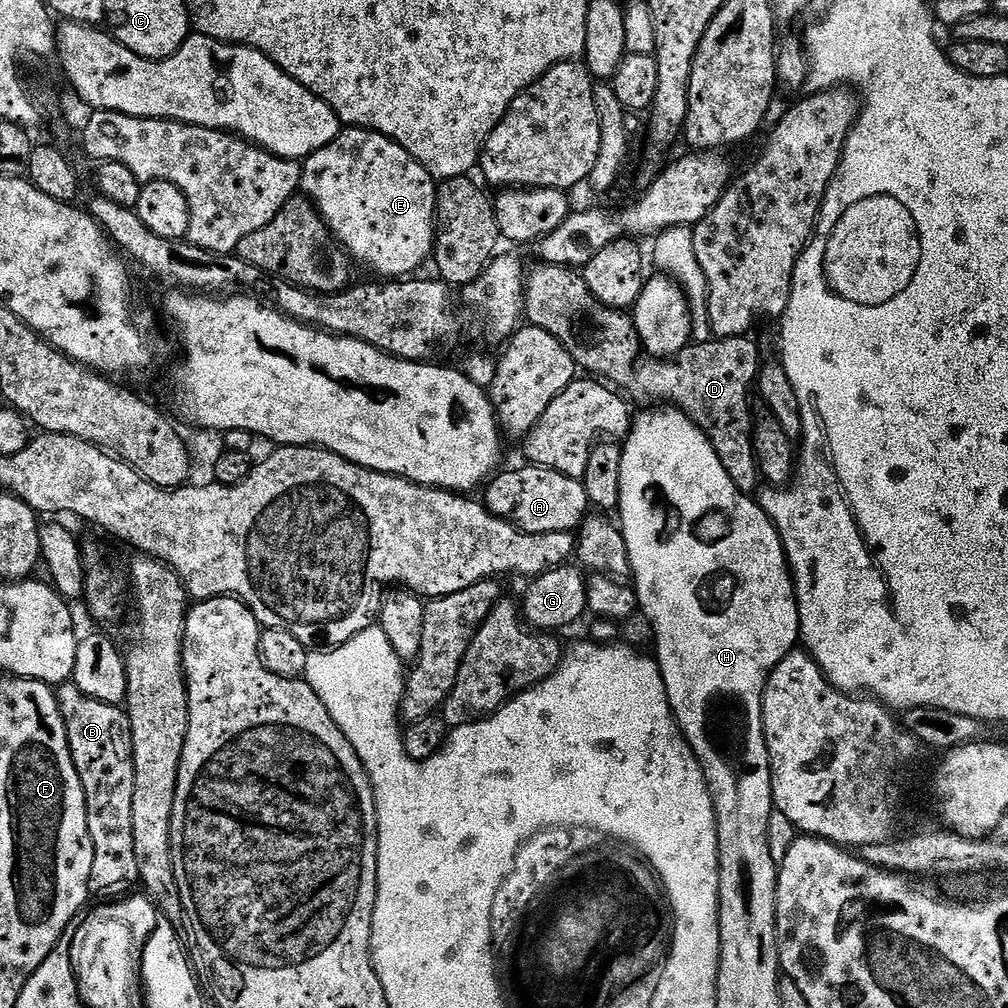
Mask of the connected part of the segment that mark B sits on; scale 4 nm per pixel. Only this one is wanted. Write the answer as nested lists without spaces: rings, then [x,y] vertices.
[[[71,682],[65,683],[58,692],[58,703],[60,706],[60,716],[64,719],[64,731],[72,731],[72,743],[67,745],[68,749],[76,748],[76,758],[73,760],[73,766],[80,764],[80,768],[77,770],[77,776],[80,779],[80,786],[88,784],[88,791],[84,793],[84,803],[92,800],[92,807],[96,808],[96,800],[105,803],[106,797],[102,794],[96,796],[96,788],[118,788],[117,782],[121,780],[131,781],[134,773],[132,770],[132,762],[130,759],[130,744],[126,739],[125,729],[120,729],[120,720],[122,724],[122,716],[119,712],[116,713],[115,703],[104,703],[100,699],[94,697],[88,697],[84,693],[80,693],[75,685]]]

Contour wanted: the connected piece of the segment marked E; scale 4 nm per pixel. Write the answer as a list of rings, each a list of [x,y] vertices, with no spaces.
[[[345,127],[344,140],[338,140],[333,135],[328,143],[322,148],[317,148],[315,152],[309,152],[303,157],[302,165],[304,171],[298,176],[299,181],[307,181],[308,188],[312,188],[312,193],[307,197],[311,200],[316,211],[320,213],[324,223],[327,224],[333,237],[338,241],[339,247],[343,249],[349,257],[352,256],[356,260],[361,260],[364,264],[369,264],[376,272],[400,272],[396,274],[412,274],[416,267],[423,262],[424,259],[431,257],[434,252],[434,188],[428,185],[430,181],[429,172],[420,165],[411,154],[402,146],[398,146],[390,138],[386,138],[377,132],[370,132],[367,128]]]

